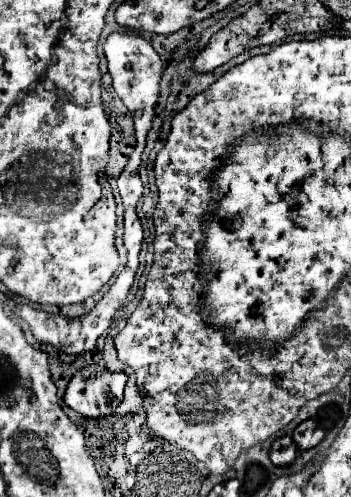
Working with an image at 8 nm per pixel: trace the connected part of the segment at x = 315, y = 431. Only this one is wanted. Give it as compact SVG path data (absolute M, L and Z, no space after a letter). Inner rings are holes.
M304 420L296 426L292 438L300 450L308 450L308 448L314 448L324 438L324 434L326 432L318 426L316 420Z

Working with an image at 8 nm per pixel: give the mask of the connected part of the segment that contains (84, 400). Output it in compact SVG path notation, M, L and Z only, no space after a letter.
M90 364L72 376L64 402L86 418L108 416L122 402L126 380L124 372L108 372L100 364Z

